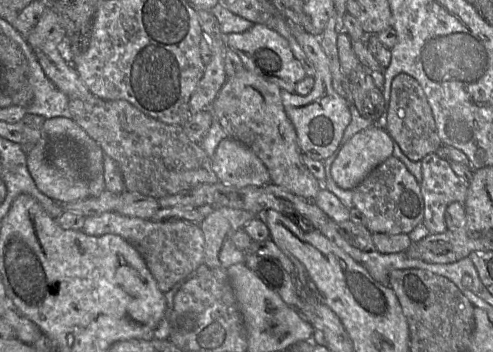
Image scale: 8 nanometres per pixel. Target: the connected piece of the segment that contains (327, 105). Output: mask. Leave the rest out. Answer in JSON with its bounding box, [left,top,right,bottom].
[281,25,350,161]

